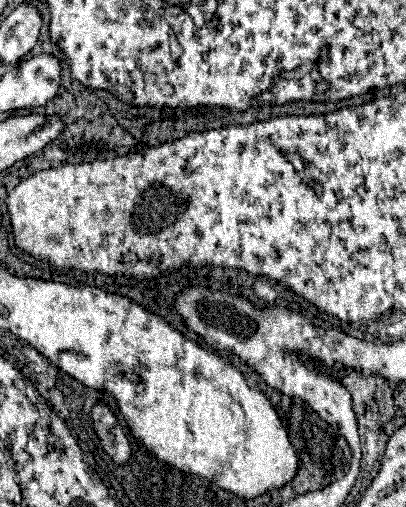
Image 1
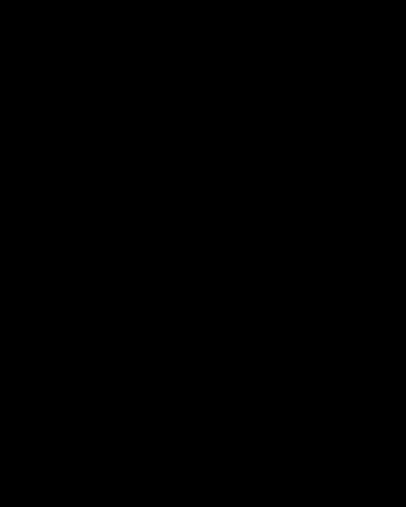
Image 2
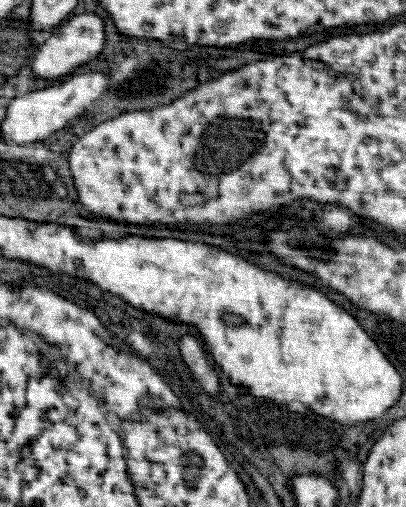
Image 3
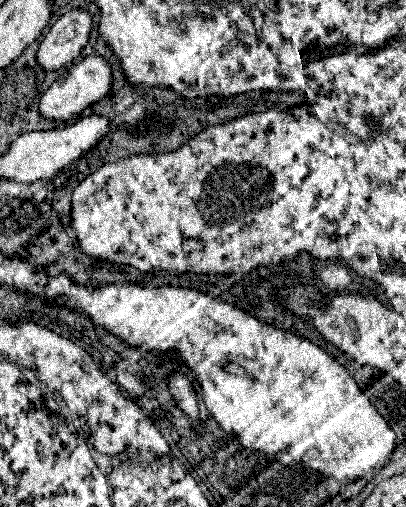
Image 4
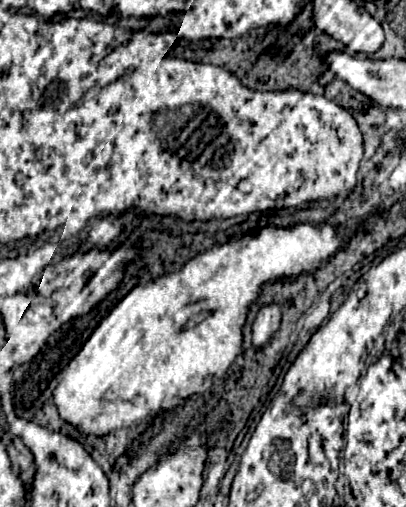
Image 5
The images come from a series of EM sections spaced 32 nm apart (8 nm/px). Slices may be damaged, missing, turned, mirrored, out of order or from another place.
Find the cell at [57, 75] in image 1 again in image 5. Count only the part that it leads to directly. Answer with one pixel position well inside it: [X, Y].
[338, 16]

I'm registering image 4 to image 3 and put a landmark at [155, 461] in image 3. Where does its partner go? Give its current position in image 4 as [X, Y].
[140, 504]

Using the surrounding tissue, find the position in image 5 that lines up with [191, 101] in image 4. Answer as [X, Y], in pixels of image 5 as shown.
[231, 40]

